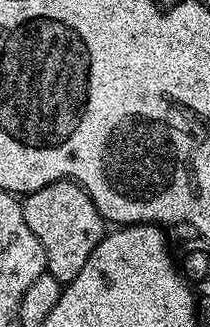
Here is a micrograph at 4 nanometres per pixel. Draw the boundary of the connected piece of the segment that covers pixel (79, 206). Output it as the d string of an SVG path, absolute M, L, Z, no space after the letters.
M68 179L54 181L26 194L21 204L29 231L37 235L37 243L41 243L45 251L46 272L64 283L77 279L81 267L85 267L89 255L93 255L97 243L101 243L105 235L104 219L91 196L79 186L79 182Z

